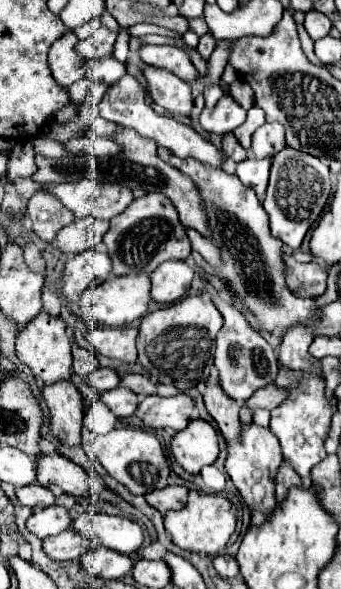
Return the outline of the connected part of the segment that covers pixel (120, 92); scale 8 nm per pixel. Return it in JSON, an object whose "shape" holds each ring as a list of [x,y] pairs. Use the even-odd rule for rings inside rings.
{"shape":[[[125,75],[125,79],[121,79],[121,83],[115,83],[113,87],[107,89],[107,93],[103,95],[103,101],[99,103],[99,113],[103,115],[103,119],[107,121],[113,121],[121,127],[129,127],[129,129],[135,129],[139,135],[143,137],[149,137],[153,139],[157,145],[161,147],[167,147],[169,151],[173,151],[175,157],[179,159],[189,159],[193,157],[195,161],[199,163],[205,163],[205,165],[211,165],[213,169],[221,169],[223,165],[223,153],[213,145],[209,143],[207,139],[203,139],[193,127],[189,125],[183,125],[179,121],[173,121],[169,117],[163,117],[163,115],[157,115],[147,103],[145,103],[145,93],[141,89],[141,85],[137,83],[135,77],[131,75]]]}

